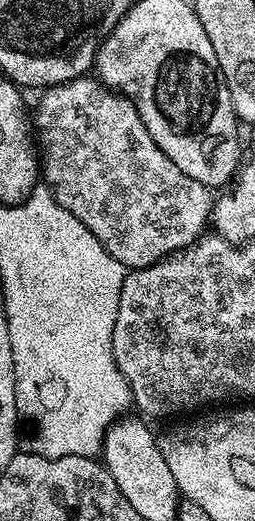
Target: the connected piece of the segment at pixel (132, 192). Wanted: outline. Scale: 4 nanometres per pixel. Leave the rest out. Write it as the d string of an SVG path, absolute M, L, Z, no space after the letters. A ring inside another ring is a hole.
M94 77L58 83L45 88L41 95L32 123L36 128L40 171L45 186L49 187L56 201L75 215L100 245L104 245L109 255L123 261L153 261L163 259L165 255L175 255L202 238L208 225L194 223L194 180L185 176L156 145L140 113L125 95L108 89Z

